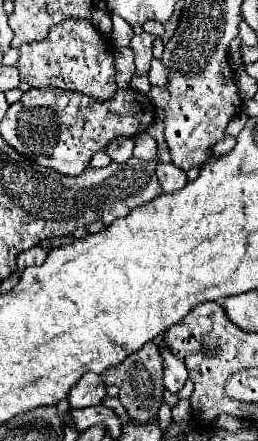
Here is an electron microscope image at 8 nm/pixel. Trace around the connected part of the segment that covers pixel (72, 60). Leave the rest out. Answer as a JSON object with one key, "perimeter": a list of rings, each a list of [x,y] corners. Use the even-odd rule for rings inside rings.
{"perimeter":[[[66,20],[64,24],[58,24],[50,29],[48,37],[42,42],[34,44],[22,44],[20,46],[20,58],[16,62],[16,68],[20,70],[20,78],[28,82],[32,88],[44,88],[44,86],[56,86],[62,90],[76,90],[100,100],[108,100],[116,92],[116,68],[114,68],[113,46],[100,32],[90,24],[88,20]]]}

